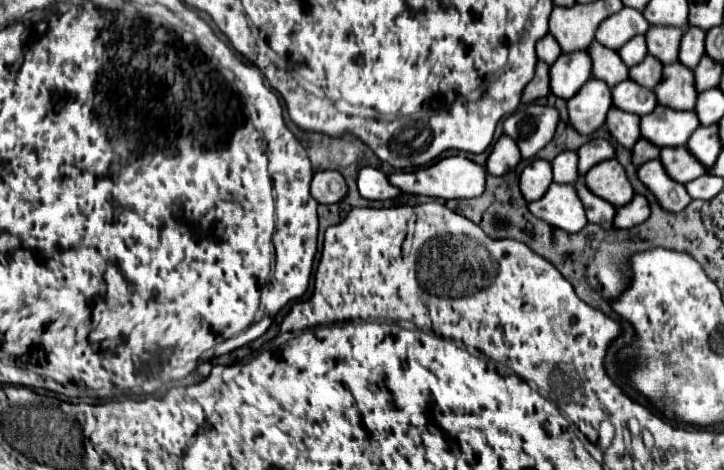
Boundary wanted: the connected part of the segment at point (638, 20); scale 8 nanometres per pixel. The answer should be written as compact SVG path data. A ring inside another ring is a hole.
M624 7L622 11L610 15L610 19L602 21L596 31L596 41L604 47L618 49L626 41L630 41L636 35L644 35L648 31L648 21L642 17L640 11Z

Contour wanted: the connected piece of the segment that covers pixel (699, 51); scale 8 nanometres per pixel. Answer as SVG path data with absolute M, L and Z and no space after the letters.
M690 27L682 41L680 41L680 55L678 55L678 61L688 67L688 69L694 69L698 65L698 59L704 55L704 37L706 33L704 31L698 31L698 27Z

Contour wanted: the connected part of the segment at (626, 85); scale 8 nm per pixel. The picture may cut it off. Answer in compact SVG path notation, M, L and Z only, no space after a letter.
M630 79L612 87L612 105L616 109L634 113L634 115L648 115L656 107L654 93L638 83L630 83Z

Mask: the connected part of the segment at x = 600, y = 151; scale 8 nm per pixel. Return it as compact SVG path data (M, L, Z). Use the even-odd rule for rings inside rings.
M592 139L586 145L578 149L578 173L584 177L590 167L594 167L600 161L612 159L614 157L614 147L606 139Z

